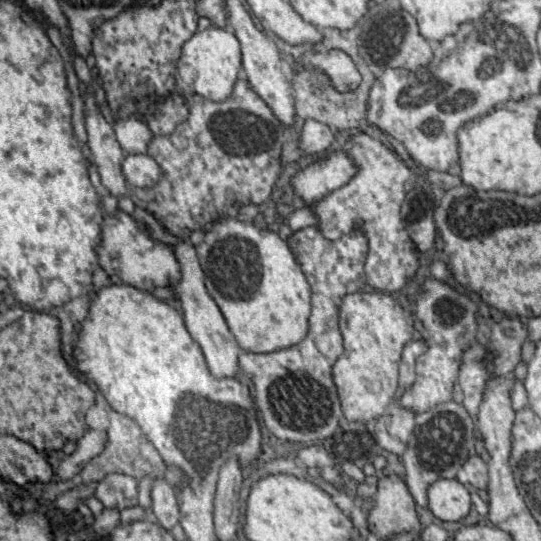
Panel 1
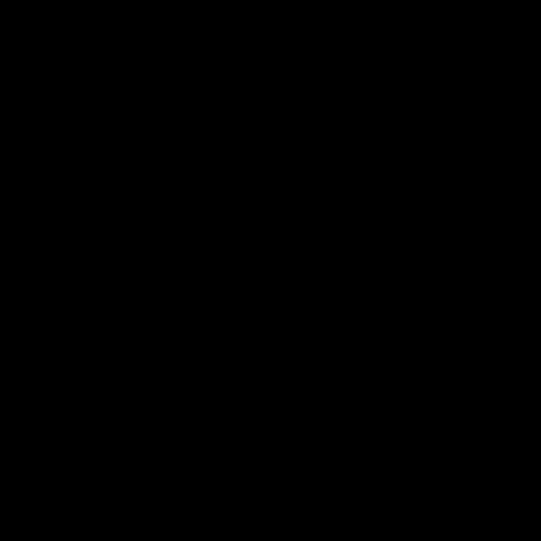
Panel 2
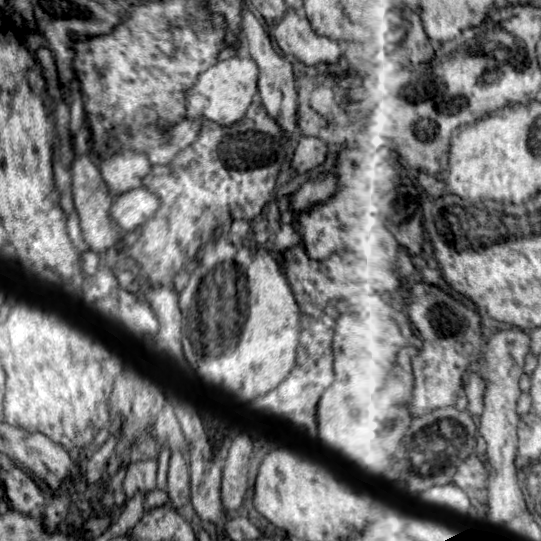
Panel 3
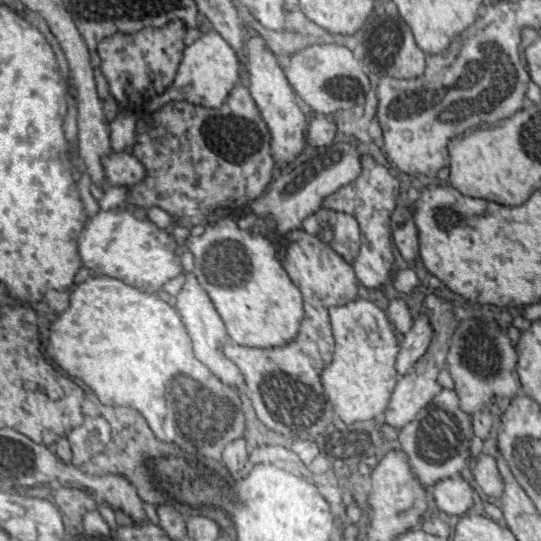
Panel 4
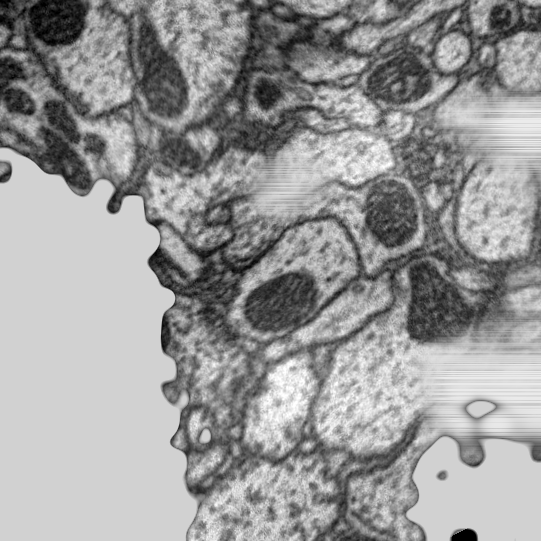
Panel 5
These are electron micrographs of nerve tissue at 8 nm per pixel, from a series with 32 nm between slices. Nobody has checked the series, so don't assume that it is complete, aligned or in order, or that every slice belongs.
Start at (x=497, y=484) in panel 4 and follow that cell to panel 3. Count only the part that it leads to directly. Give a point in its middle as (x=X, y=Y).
(x=472, y=475)

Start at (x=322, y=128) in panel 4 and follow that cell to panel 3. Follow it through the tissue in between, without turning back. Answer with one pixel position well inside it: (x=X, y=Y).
(x=310, y=154)

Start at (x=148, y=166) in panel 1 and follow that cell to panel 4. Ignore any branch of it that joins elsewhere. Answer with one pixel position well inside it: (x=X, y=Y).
(x=121, y=169)

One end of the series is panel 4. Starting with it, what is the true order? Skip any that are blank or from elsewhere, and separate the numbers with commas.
4, 5, 1, 3

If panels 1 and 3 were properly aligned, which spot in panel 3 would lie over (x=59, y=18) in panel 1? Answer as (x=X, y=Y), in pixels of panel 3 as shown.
(x=37, y=30)

